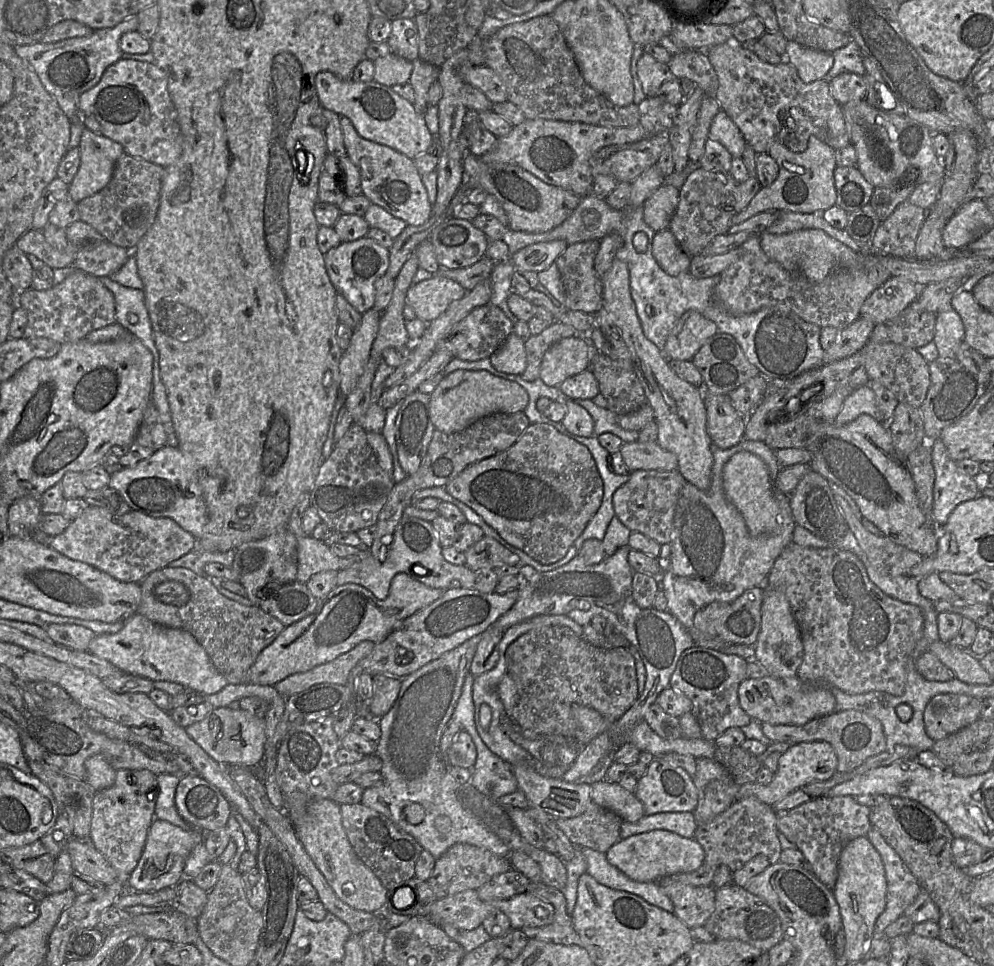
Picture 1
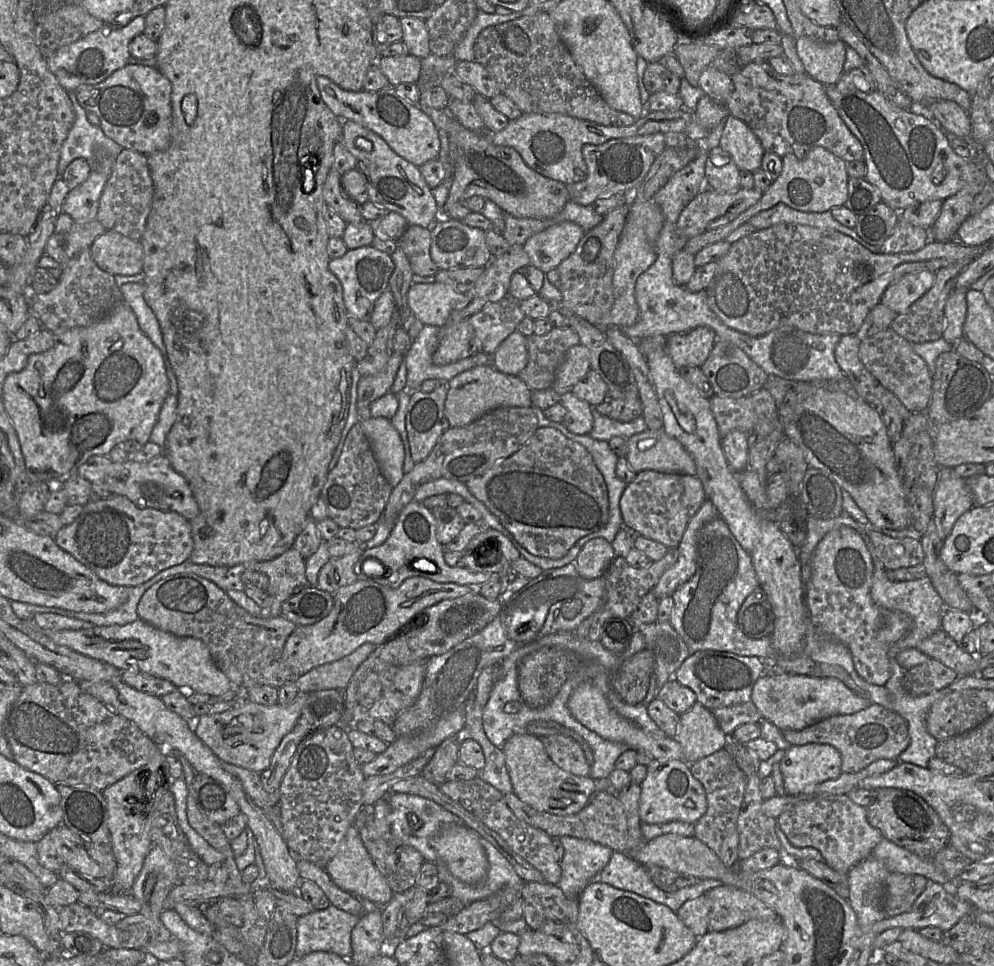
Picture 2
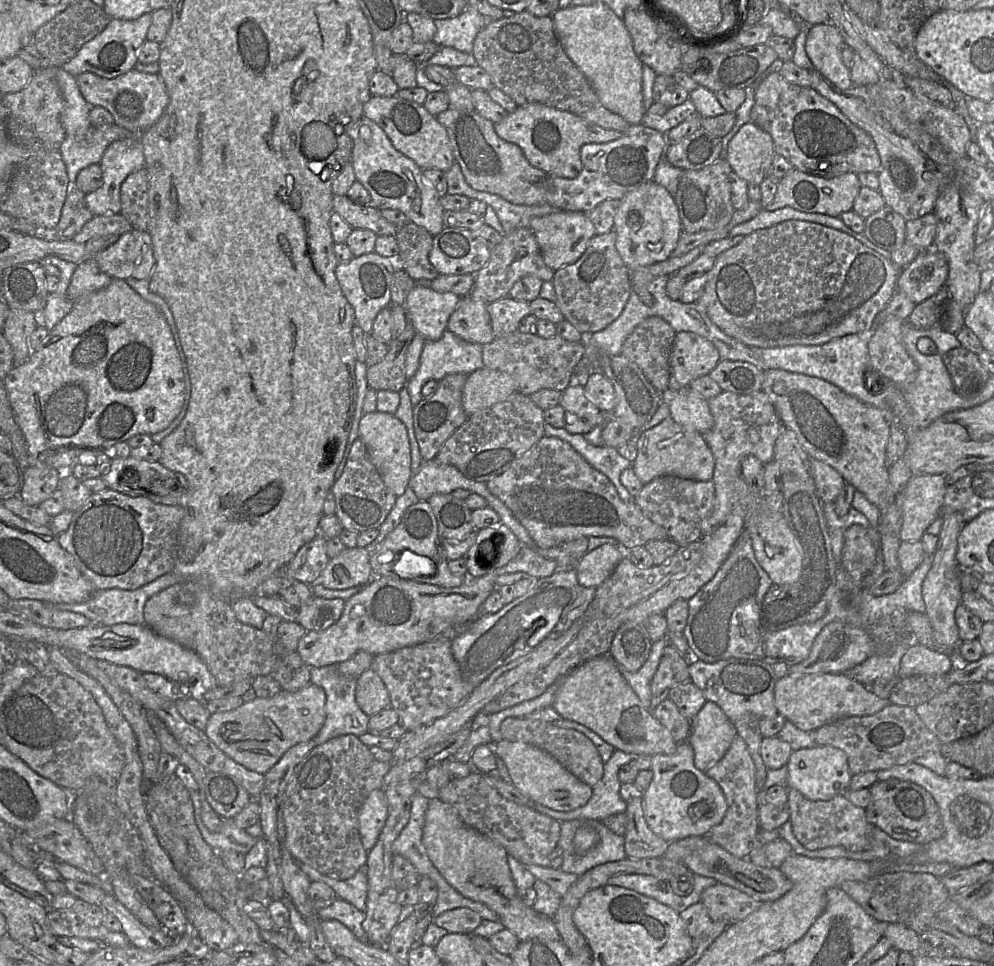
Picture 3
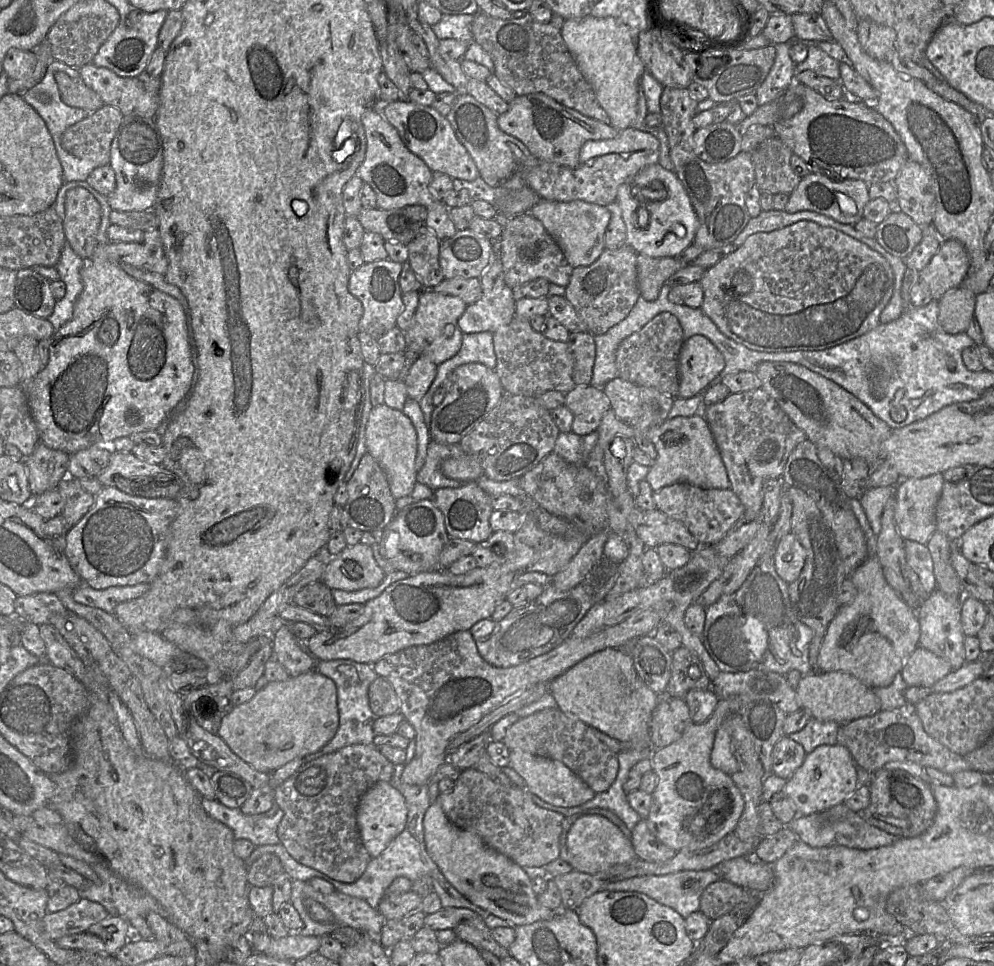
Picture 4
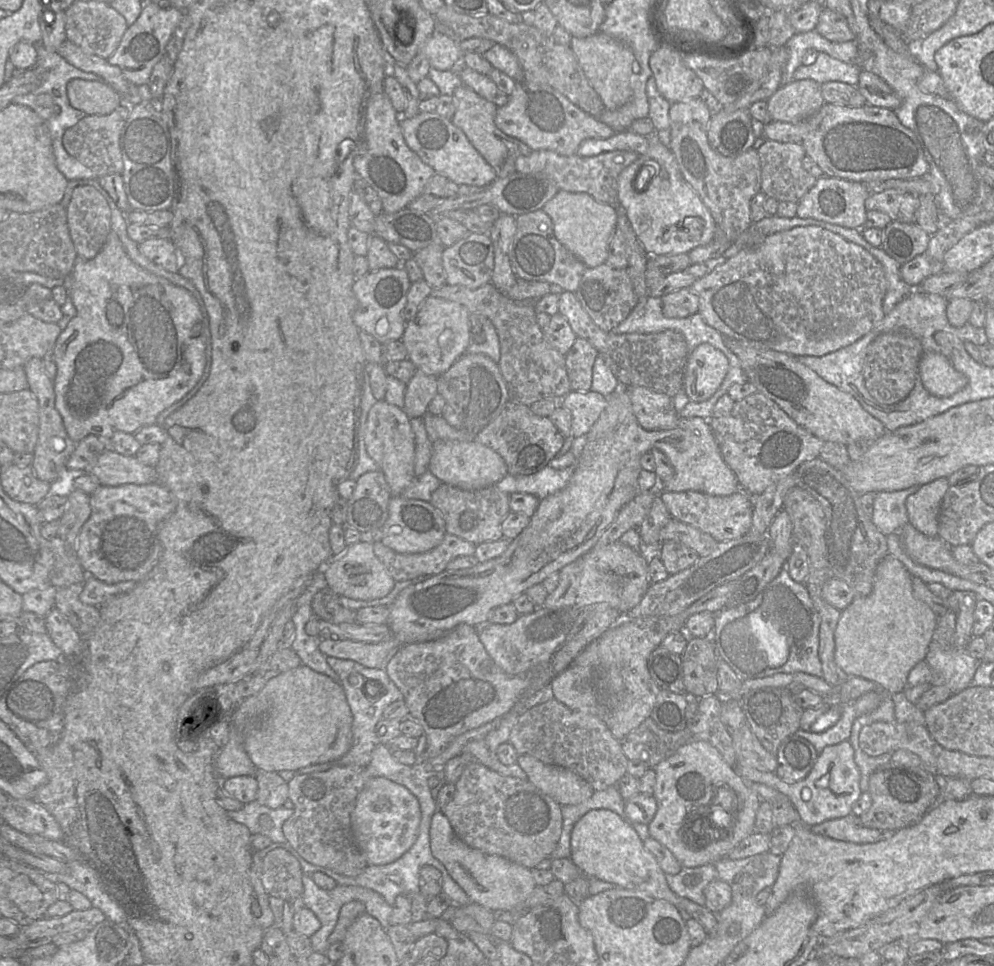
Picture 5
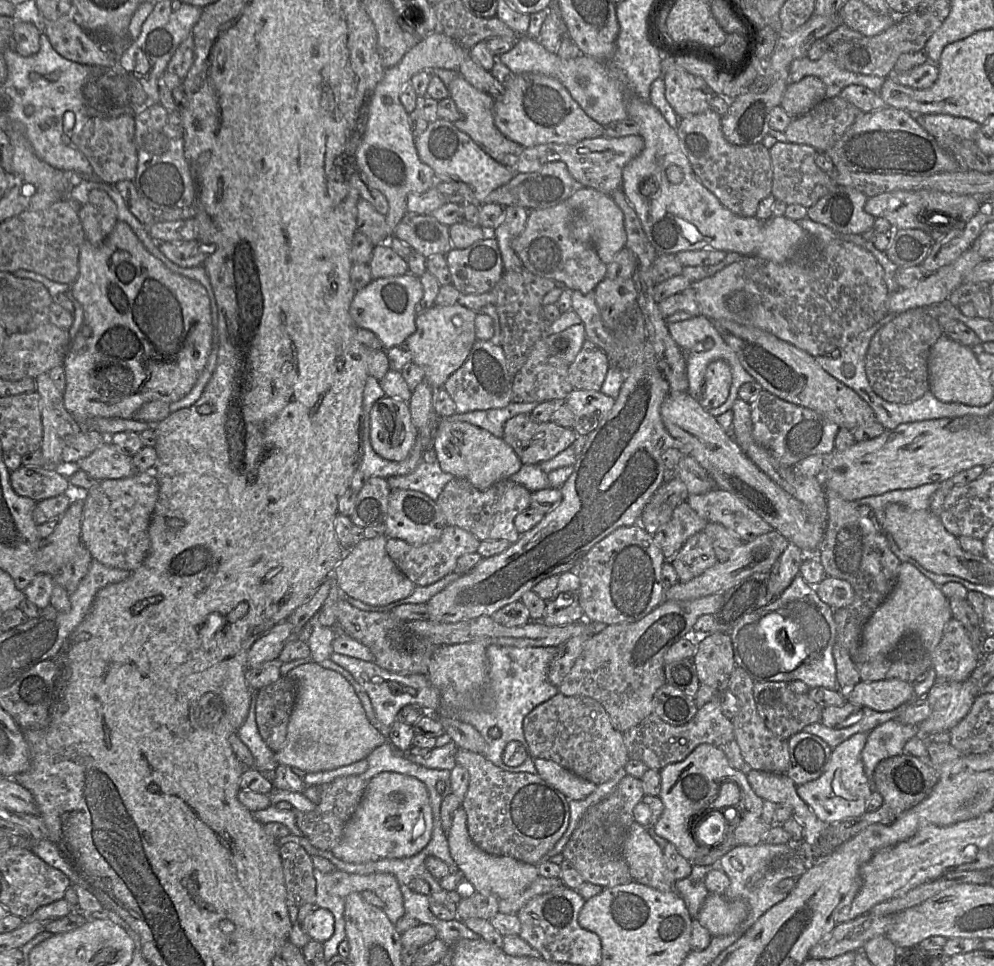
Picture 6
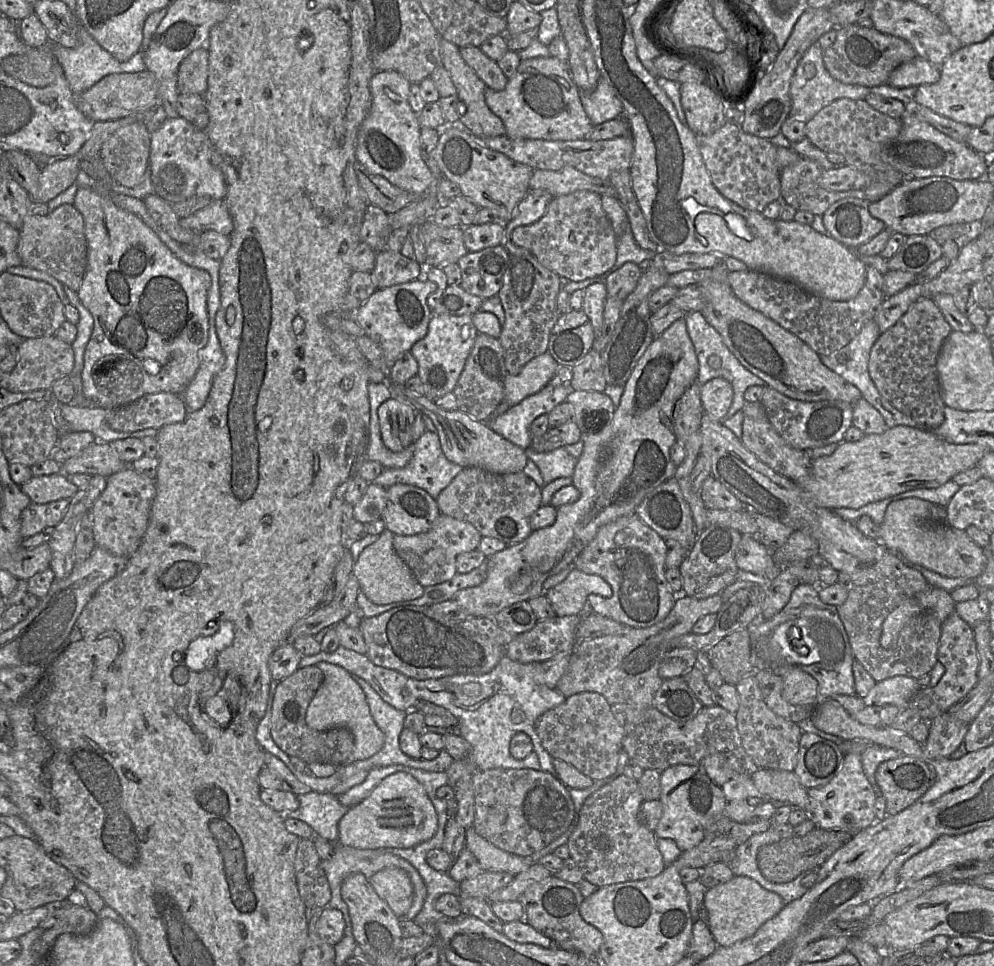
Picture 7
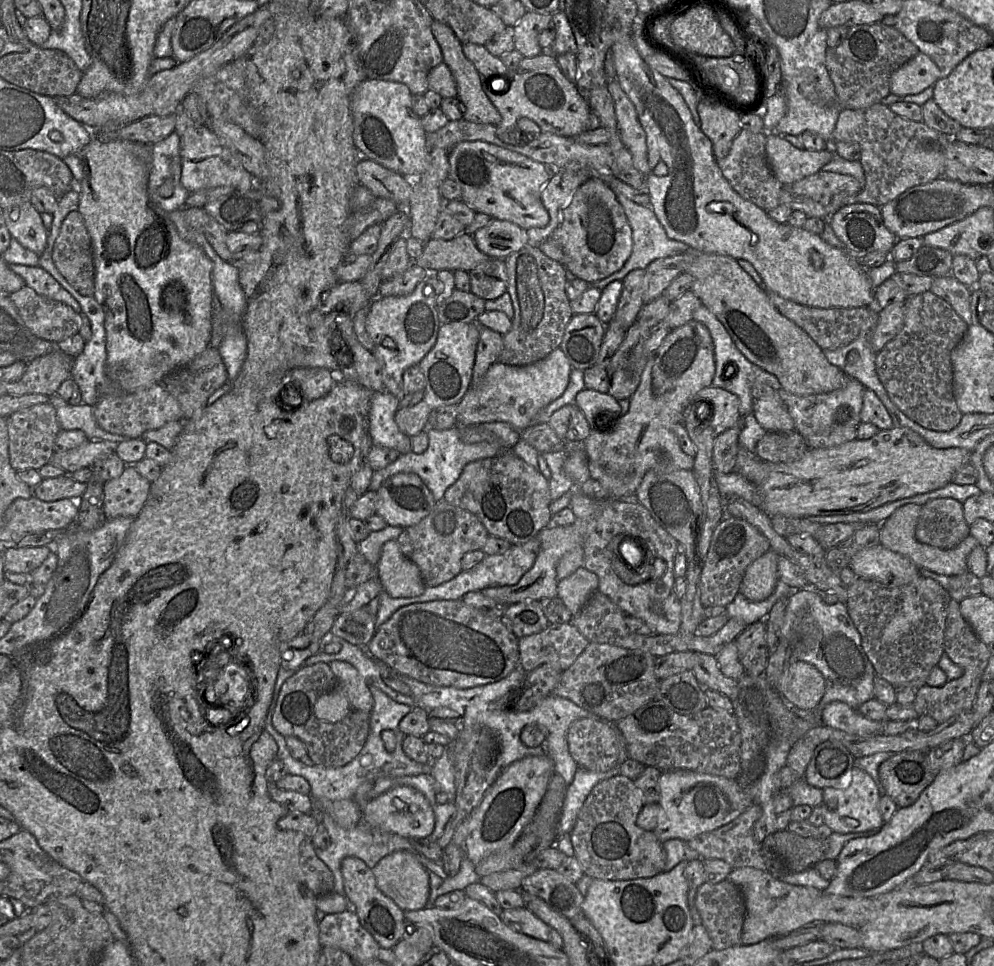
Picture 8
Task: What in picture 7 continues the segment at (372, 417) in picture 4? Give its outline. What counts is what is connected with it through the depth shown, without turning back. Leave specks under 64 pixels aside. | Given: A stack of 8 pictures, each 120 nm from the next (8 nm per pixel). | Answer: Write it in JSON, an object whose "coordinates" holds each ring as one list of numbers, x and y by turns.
{"coordinates":[[391,397,378,407,381,439,393,452,399,452,412,442,412,427,416,412,409,405]]}

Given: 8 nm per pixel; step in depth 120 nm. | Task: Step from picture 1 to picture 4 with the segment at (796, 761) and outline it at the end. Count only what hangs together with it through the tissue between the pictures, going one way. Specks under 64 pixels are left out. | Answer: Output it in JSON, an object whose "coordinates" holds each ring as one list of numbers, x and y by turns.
{"coordinates":[[836,743,833,745,818,746,812,752,807,754,803,764,786,781,781,791,791,799,798,815,808,816,843,803,858,786,857,765,849,750,845,746]]}

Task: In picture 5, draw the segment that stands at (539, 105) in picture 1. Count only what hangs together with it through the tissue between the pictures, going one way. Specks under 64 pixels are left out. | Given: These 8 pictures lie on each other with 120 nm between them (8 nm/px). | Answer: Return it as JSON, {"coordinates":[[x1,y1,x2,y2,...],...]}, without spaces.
{"coordinates":[[446,4,435,13,434,18,437,23,450,28,457,40,486,38,510,50,523,69,523,83,550,86,593,117,599,117,606,109,587,80,571,47,557,43,553,35,545,35,534,25,509,23,489,13,485,16,460,14]]}

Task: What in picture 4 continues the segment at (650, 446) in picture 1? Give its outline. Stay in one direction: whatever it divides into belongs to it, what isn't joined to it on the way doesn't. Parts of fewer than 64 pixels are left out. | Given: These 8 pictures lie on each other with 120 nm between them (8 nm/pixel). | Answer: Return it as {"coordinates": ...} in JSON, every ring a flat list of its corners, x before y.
{"coordinates":[[701,414,684,417,677,416,667,418,662,424,651,428,646,437,653,443,657,451,657,458,649,467,649,472,646,476,646,481,651,486,653,491,657,491,663,487,675,483,688,483,703,489,729,489,730,481,722,461,720,452,713,438,712,432,706,421,706,418]]}

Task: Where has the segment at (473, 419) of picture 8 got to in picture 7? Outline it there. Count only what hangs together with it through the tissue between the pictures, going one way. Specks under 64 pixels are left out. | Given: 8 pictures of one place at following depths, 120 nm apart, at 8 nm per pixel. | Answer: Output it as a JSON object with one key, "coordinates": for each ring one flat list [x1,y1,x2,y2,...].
{"coordinates":[[547,352,533,358,516,375,506,375,502,401,511,407,541,391,557,375,558,368,559,365]]}

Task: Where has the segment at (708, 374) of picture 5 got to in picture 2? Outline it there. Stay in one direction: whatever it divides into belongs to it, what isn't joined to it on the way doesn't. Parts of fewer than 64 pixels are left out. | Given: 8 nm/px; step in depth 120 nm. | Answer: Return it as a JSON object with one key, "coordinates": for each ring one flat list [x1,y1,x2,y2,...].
{"coordinates":[[700,326,668,336,666,351,677,369,684,366,700,368,710,355,715,341,715,332]]}

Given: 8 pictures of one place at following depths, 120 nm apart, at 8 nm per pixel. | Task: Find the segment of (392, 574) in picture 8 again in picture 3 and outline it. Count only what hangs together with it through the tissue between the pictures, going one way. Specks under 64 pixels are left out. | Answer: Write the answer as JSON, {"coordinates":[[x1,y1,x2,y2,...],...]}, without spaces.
{"coordinates":[[355,546,344,549,338,556,331,558,321,573,319,582,328,589,348,589,355,586,365,586,373,578,368,547]]}

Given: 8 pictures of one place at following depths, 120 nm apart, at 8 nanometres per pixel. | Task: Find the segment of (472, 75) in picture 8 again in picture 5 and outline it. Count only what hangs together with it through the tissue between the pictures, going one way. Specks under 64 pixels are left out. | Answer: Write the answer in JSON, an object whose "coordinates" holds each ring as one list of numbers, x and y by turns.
{"coordinates":[[464,84,455,89,453,97,456,111,451,119,452,123,464,132,473,147,493,167,497,178,504,178,516,172,517,158,530,155,532,149,526,143,506,135,496,126,498,107]]}

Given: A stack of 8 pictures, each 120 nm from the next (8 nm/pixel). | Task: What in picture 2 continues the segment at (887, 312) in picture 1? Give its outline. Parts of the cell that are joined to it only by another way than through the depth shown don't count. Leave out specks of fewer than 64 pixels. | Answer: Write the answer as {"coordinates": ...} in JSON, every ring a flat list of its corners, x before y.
{"coordinates":[[929,270,906,274,886,288,879,303,897,314,904,313,932,287,934,280,935,272]]}

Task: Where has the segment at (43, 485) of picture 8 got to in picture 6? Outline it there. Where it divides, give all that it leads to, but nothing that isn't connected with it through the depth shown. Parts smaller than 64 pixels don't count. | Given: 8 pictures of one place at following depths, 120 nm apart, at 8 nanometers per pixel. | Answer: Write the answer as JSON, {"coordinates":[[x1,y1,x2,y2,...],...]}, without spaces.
{"coordinates":[[21,466,10,472,10,484,19,496,40,502,64,494,69,487,69,480,54,468]]}

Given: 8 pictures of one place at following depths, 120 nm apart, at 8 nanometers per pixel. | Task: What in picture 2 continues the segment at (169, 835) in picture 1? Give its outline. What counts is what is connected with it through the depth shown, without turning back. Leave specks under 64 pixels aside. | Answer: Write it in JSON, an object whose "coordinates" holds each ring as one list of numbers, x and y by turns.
{"coordinates":[[152,845,131,887,131,893,142,904,141,913,149,921,150,940,164,942,172,938,160,914,165,910,167,895,179,882,175,863,159,846]]}

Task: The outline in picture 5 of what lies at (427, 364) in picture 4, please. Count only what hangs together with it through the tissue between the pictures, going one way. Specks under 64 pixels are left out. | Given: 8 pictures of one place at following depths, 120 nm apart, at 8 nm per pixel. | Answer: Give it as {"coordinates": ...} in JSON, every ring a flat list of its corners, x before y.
{"coordinates":[[417,369,407,383,402,409,409,419,422,418,436,393,437,377]]}

